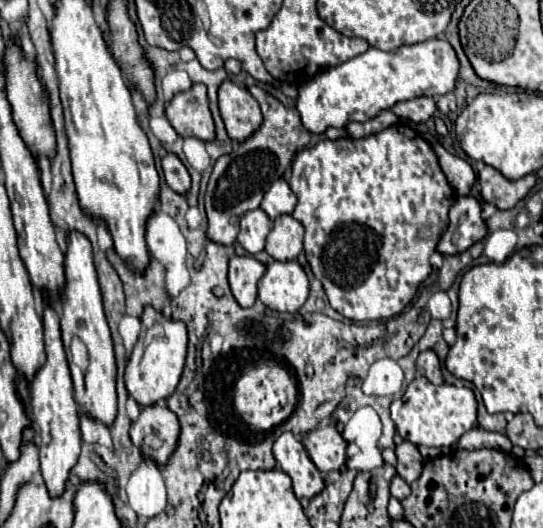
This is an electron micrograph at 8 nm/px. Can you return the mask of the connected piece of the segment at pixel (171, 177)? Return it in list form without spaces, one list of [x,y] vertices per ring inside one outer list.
[[[167,153],[167,157],[163,157],[163,173],[165,173],[167,185],[171,189],[175,189],[181,195],[185,195],[189,191],[189,187],[191,187],[189,171],[185,169],[185,165],[179,161],[179,157],[175,153]]]

